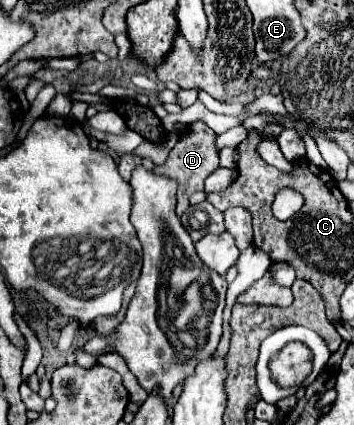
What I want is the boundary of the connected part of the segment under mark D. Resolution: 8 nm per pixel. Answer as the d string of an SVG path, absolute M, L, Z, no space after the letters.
M201 120L193 122L187 126L185 132L179 134L179 142L175 144L175 148L171 150L169 158L165 160L165 164L155 166L153 172L171 176L179 182L179 192L177 192L177 212L185 212L189 206L189 196L193 192L203 190L203 182L205 178L215 172L219 168L219 152L215 148L215 132Z

